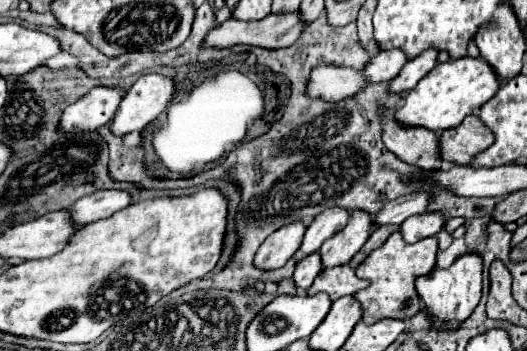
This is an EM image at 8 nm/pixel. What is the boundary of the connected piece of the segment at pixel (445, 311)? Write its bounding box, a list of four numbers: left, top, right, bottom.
[415,252,483,328]

